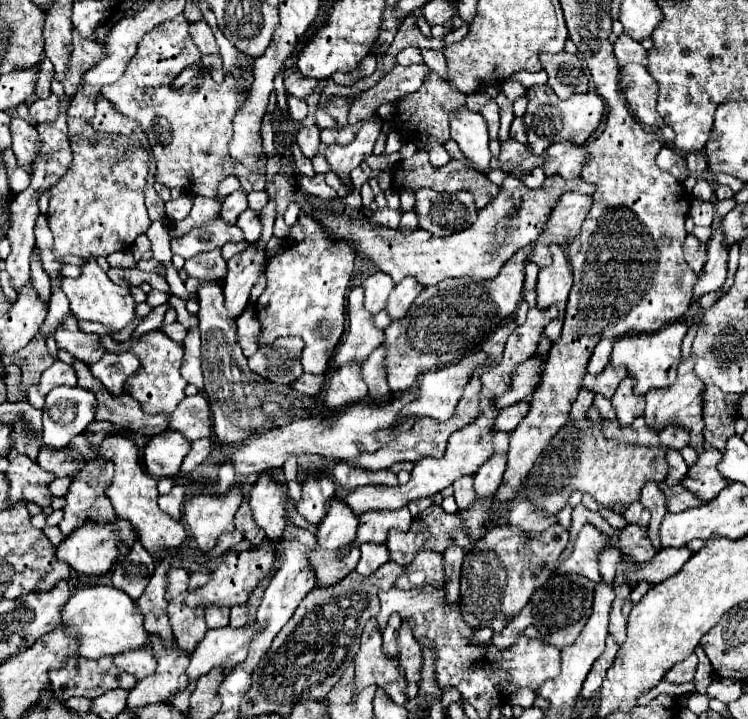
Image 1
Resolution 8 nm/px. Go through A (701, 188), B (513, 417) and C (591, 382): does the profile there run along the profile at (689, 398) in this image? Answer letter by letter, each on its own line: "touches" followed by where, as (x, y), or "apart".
A: apart
B: apart
C: apart

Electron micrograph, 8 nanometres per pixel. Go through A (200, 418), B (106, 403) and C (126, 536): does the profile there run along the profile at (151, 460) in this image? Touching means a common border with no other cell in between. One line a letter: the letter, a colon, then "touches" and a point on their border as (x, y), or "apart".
A: touches (181, 434)
B: touches (159, 432)
C: apart

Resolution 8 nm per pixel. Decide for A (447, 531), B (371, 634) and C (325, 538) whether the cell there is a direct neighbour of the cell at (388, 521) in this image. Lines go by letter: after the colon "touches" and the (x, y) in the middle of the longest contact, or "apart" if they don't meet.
A: touches (397, 528)
B: apart
C: touches (356, 533)

